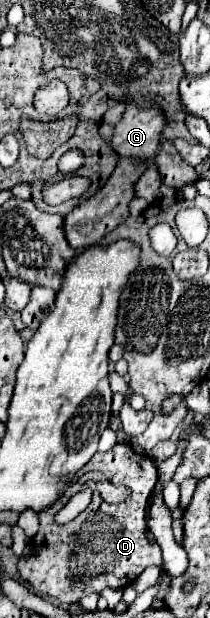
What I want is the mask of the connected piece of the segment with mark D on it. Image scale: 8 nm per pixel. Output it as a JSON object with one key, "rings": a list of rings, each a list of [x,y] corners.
{"rings":[[[115,444],[109,452],[97,452],[77,474],[99,470],[115,486],[129,486],[131,494],[119,504],[105,504],[99,492],[83,514],[73,522],[55,524],[53,516],[63,508],[61,500],[47,512],[39,514],[39,534],[33,538],[35,556],[19,560],[21,576],[35,588],[35,592],[49,594],[59,602],[79,602],[85,594],[101,592],[105,588],[129,586],[147,566],[161,564],[159,544],[147,542],[147,502],[157,484],[157,468],[147,456],[133,452],[129,444]]]}

